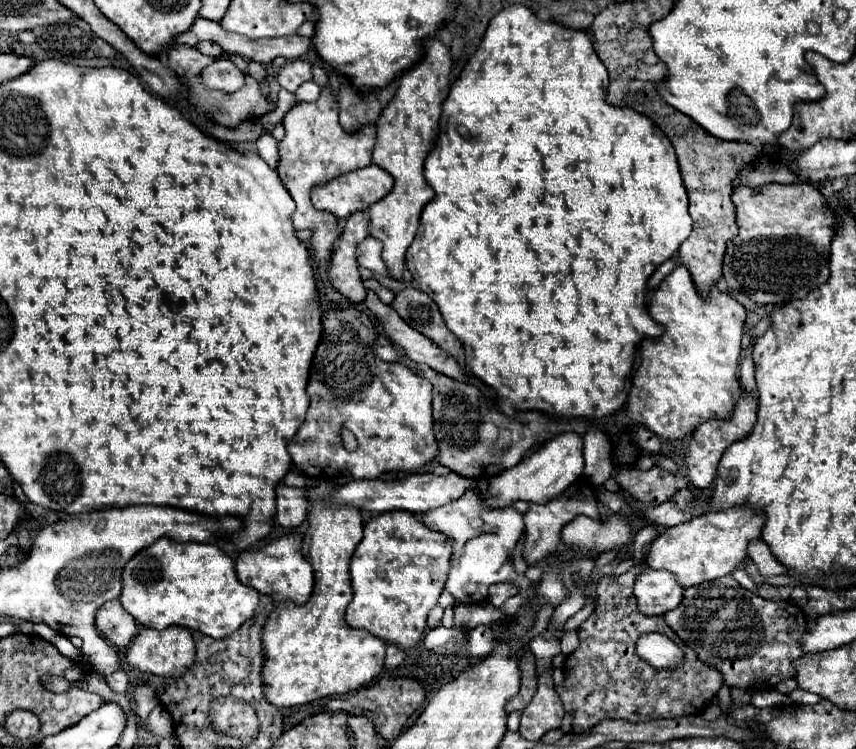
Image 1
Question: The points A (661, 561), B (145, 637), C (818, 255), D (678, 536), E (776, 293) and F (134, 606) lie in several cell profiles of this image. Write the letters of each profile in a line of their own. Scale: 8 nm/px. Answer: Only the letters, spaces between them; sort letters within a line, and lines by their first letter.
A D
B
C E
F

